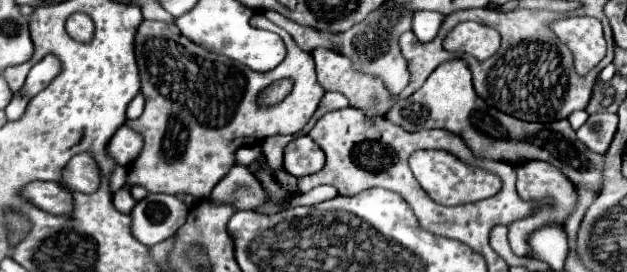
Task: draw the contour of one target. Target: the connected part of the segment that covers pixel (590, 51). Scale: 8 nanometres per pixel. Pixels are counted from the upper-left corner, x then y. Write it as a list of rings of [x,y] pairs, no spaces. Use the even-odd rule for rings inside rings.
[[[562,18],[552,24],[552,30],[572,50],[574,68],[580,76],[590,72],[606,56],[602,24],[596,18]]]

